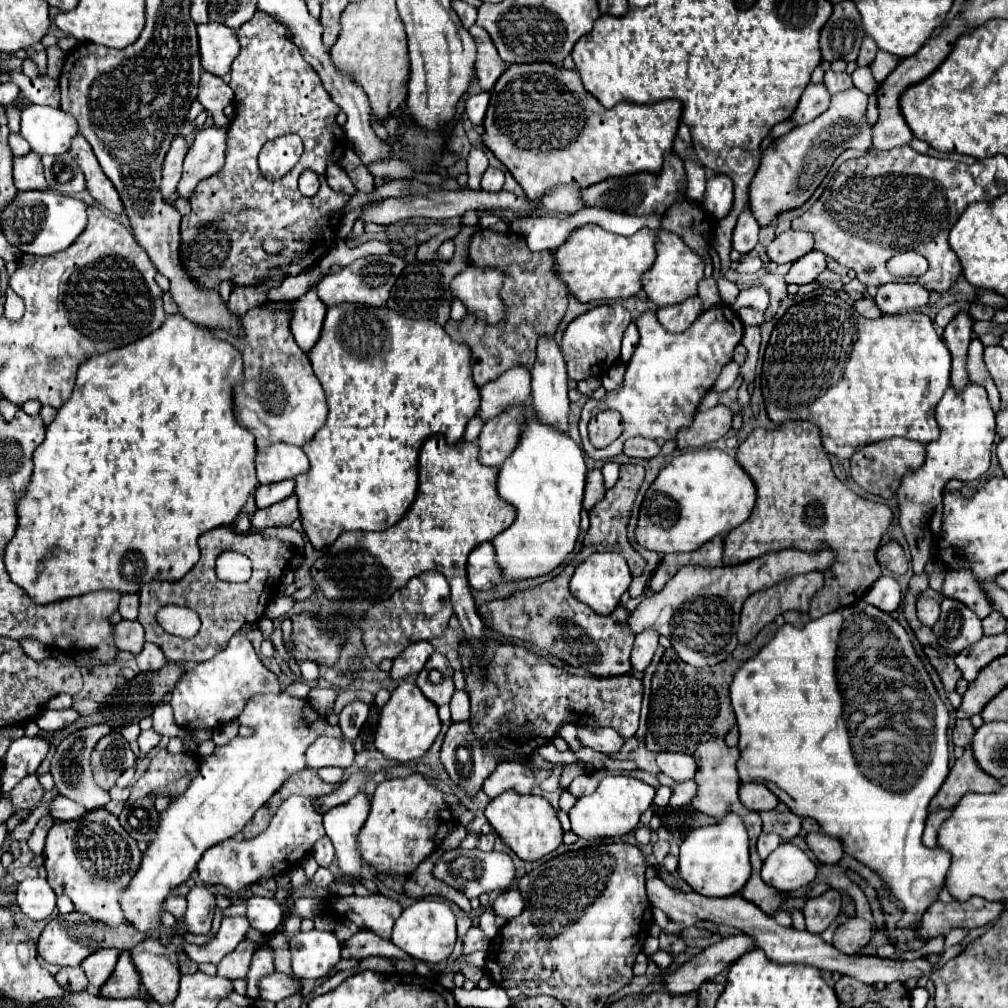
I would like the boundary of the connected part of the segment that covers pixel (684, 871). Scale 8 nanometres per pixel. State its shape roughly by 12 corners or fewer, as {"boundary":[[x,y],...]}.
{"boundary":[[736,813],[680,845],[680,879],[728,897],[750,877],[748,833]]}

